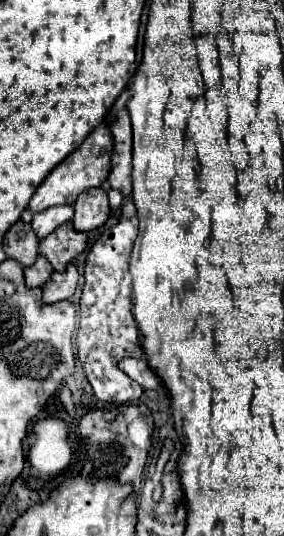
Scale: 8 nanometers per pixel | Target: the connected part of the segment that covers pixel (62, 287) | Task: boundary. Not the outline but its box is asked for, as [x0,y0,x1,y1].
[43,263,79,305]

